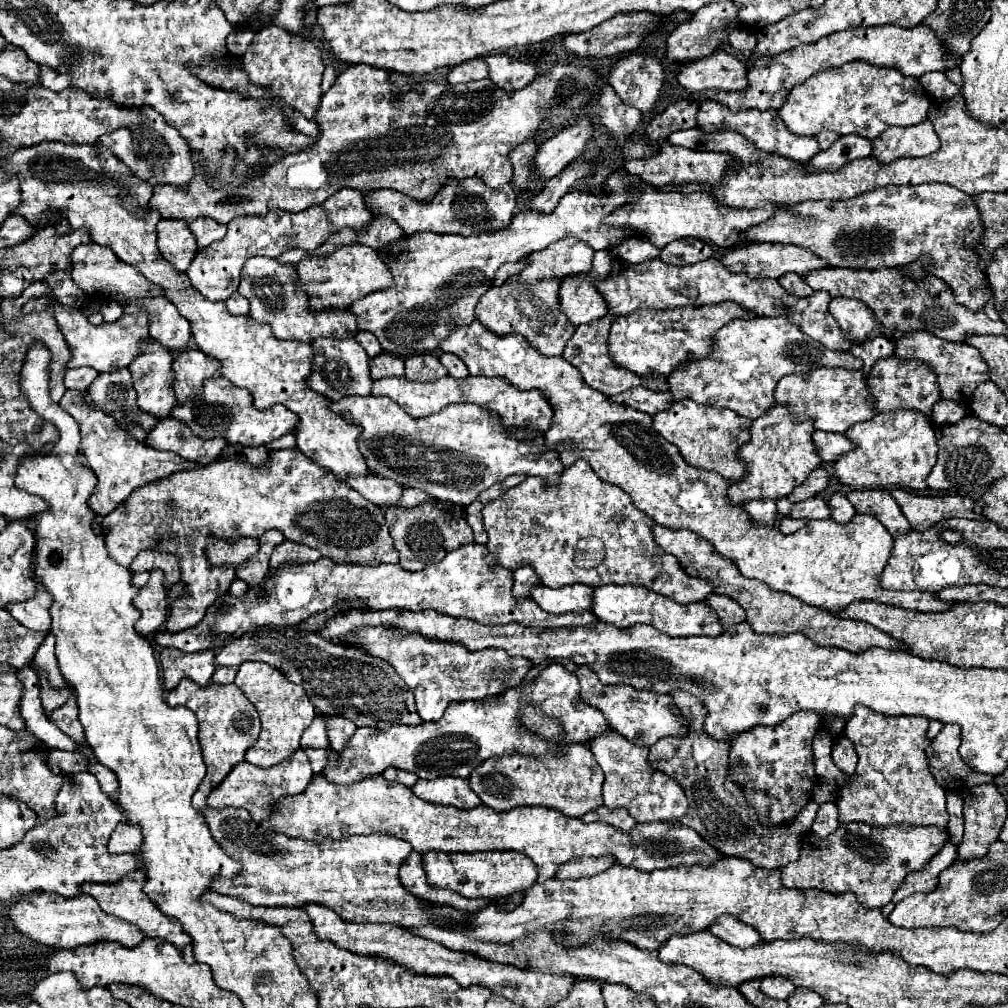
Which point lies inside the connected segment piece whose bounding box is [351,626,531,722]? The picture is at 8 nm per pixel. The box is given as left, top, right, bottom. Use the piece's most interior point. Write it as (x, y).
(439, 673)

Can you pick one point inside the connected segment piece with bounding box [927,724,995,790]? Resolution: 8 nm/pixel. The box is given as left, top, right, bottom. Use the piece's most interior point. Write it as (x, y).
(947, 767)

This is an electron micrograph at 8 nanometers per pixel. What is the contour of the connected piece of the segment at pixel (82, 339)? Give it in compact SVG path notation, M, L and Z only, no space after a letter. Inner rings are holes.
M53 302L53 308L55 308L57 326L59 326L61 334L65 336L67 346L71 350L69 368L89 366L89 368L95 368L97 372L115 372L119 368L129 366L129 362L139 354L139 342L149 338L149 320L147 320L145 312L123 314L113 324L103 322L99 326L93 326L77 308L65 308L57 302Z

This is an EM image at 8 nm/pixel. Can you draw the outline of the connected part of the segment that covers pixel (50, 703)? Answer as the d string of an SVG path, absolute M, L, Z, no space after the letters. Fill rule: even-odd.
M37 668L37 674L39 674L39 680L41 680L41 702L43 702L43 712L49 716L49 714L53 714L55 710L59 710L59 708L67 702L67 698L73 694L73 690L71 690L71 688L67 688L67 690L53 688L53 686L49 684L49 678L47 678L45 670L39 670L39 668Z

